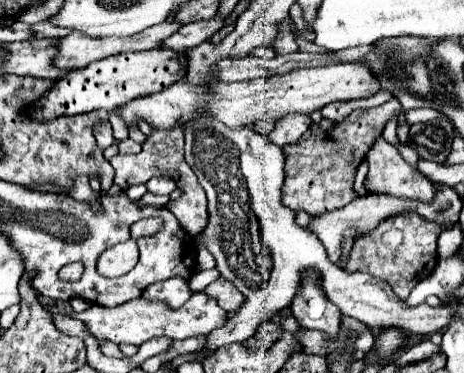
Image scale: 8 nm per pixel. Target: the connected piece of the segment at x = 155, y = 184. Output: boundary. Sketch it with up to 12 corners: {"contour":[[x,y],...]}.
{"contour":[[152,177],[146,187],[154,195],[170,195],[170,177]]}

